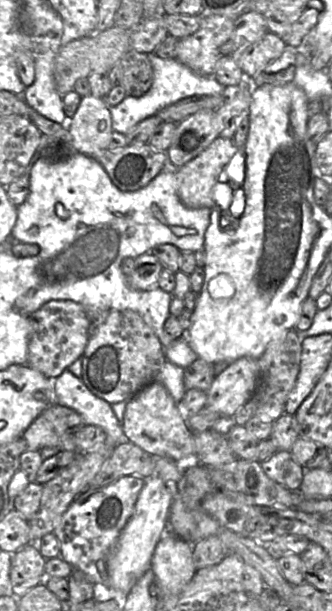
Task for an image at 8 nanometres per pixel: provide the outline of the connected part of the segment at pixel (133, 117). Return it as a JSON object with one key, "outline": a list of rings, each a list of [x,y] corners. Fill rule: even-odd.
{"outline":[[[155,53],[148,54],[148,58],[153,68],[153,82],[150,89],[143,96],[126,96],[118,105],[109,107],[112,129],[115,132],[126,135],[141,121],[182,99],[223,95],[225,91],[225,87],[213,75],[197,74],[176,59],[162,59]]]}

